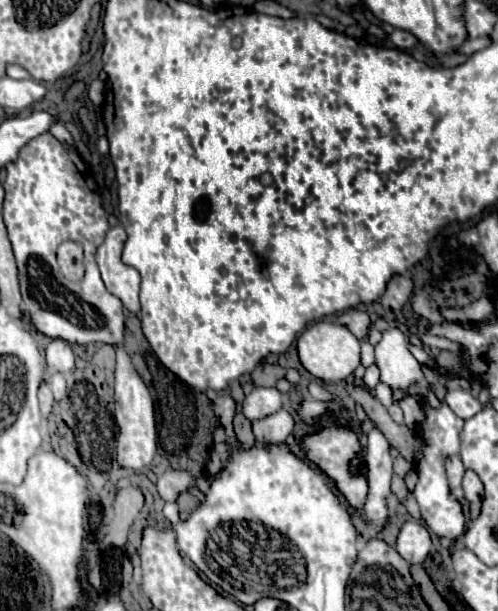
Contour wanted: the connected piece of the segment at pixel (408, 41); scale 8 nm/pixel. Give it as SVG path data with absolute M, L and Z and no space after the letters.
M395 29L393 33L391 33L391 41L393 41L393 45L397 47L397 49L411 49L415 43L417 43L417 39L411 35L411 33L407 33L407 31L401 31L401 29Z

